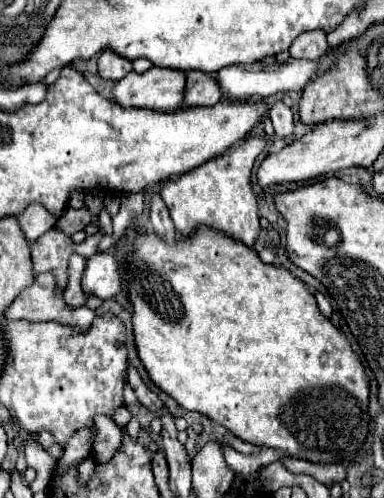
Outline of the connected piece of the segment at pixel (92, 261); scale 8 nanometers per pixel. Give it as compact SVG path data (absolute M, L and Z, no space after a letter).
M95 254L87 260L87 270L83 272L83 290L85 294L99 296L109 300L117 296L123 288L121 276L123 262L113 254Z

